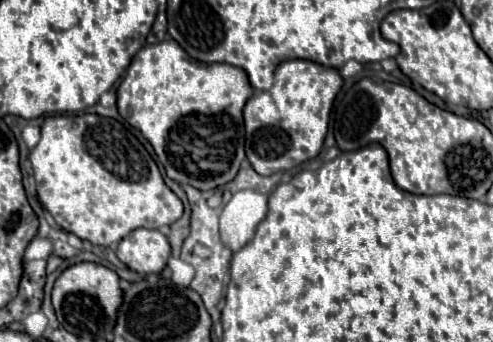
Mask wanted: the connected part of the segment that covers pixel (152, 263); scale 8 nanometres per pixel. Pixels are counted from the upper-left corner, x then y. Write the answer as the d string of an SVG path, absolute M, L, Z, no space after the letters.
M137 228L127 234L117 246L117 258L143 276L161 274L169 256L171 244L159 230Z

